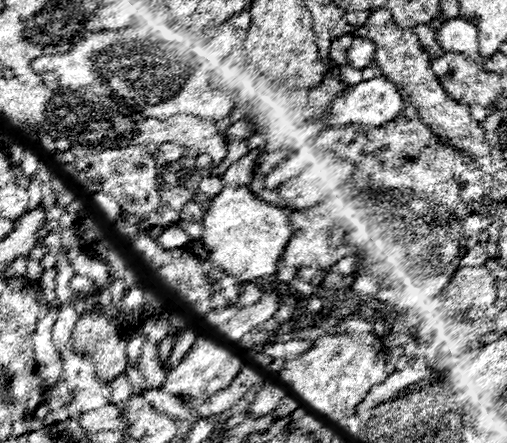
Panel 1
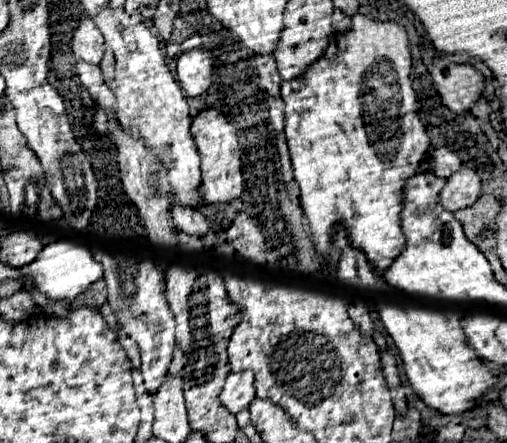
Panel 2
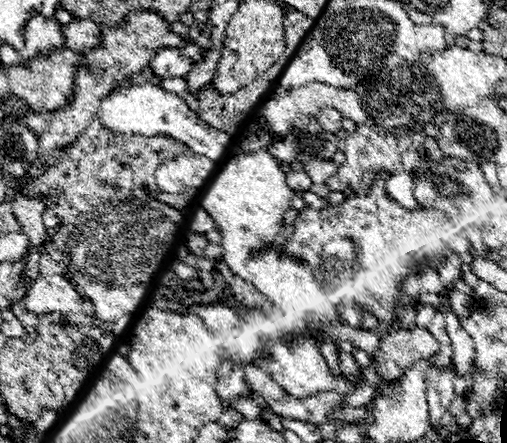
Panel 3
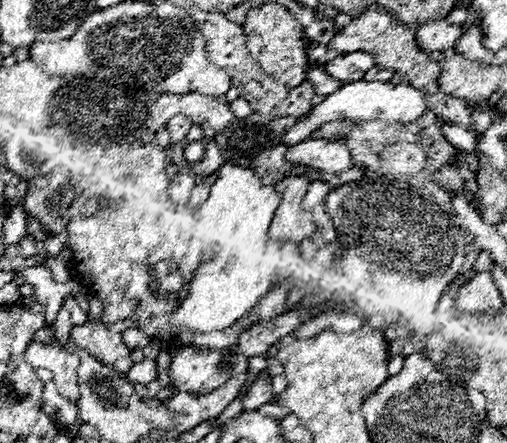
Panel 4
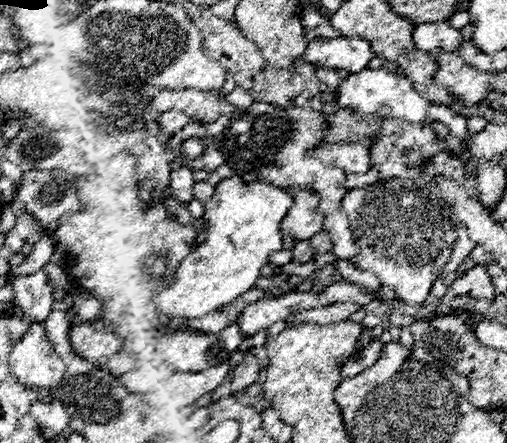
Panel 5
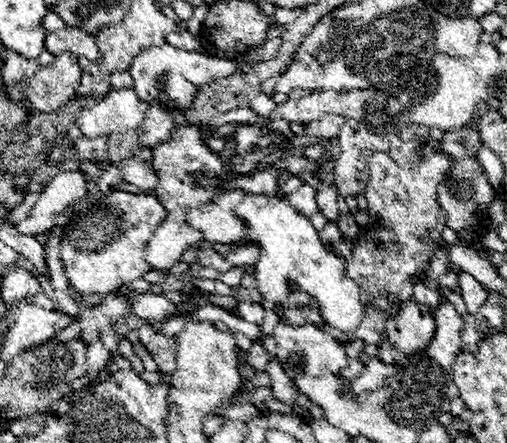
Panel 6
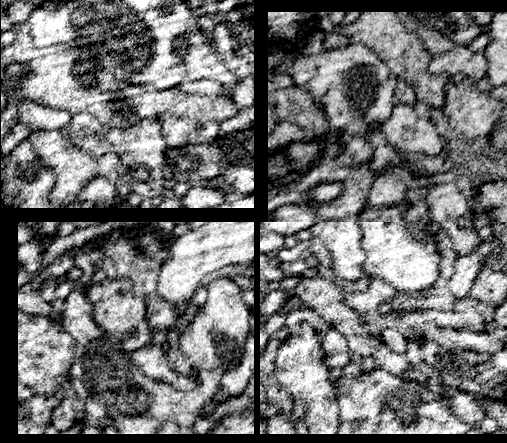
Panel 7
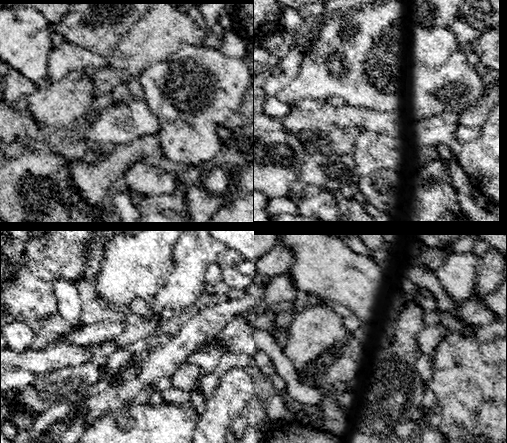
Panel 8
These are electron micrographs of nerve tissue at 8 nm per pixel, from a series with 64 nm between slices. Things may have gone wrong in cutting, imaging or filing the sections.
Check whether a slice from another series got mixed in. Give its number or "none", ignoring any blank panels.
2

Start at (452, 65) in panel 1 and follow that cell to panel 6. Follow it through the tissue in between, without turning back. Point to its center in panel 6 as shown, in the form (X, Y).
(53, 87)

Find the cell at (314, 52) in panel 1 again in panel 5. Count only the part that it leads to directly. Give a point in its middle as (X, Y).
(270, 16)

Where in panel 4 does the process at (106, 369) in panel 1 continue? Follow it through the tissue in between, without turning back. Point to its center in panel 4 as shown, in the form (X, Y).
(93, 337)

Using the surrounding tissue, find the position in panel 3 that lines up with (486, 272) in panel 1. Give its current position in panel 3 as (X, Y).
(38, 281)

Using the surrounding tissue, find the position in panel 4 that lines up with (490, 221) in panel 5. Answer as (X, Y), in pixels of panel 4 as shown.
(496, 229)

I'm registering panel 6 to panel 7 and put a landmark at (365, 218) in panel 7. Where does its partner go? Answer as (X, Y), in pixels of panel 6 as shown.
(158, 203)

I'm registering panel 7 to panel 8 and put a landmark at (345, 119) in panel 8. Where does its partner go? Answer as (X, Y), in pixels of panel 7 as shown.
(171, 107)

